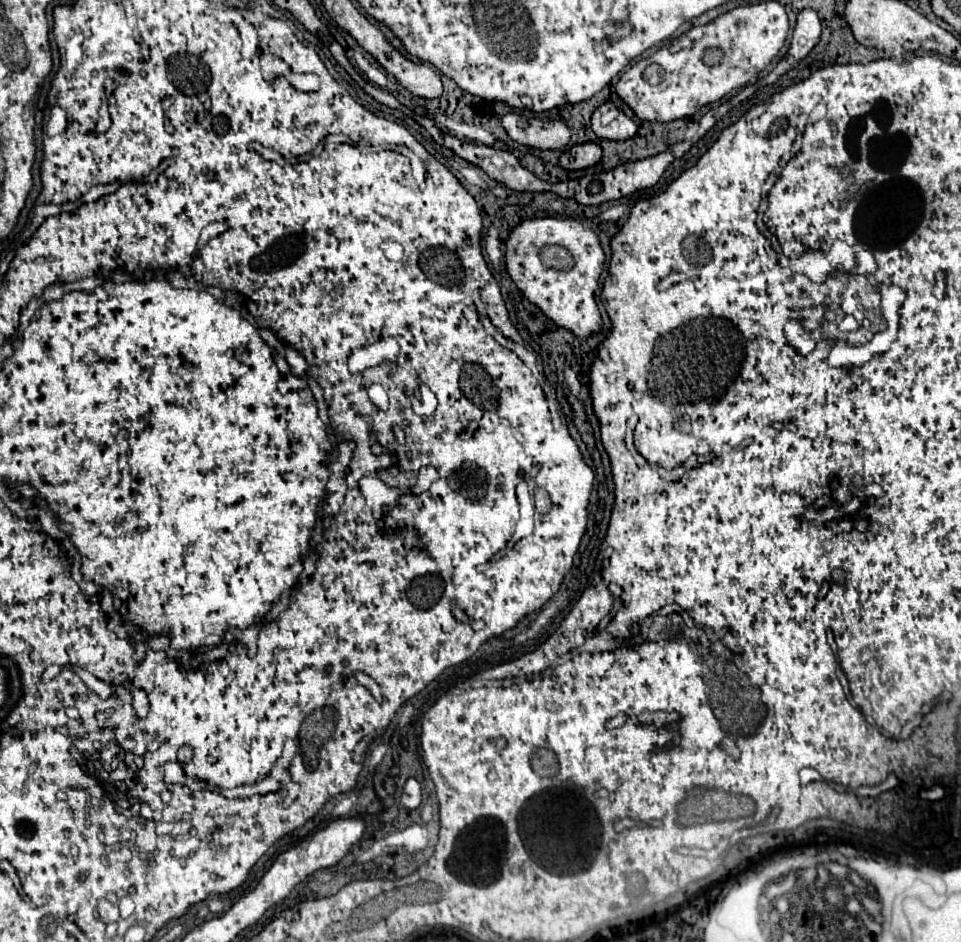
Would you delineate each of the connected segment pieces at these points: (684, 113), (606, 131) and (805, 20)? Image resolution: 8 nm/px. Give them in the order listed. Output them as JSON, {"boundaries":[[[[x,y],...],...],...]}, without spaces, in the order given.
{"boundaries":[[[[762,1],[756,5],[736,7],[724,15],[716,17],[708,25],[692,27],[682,37],[660,47],[652,57],[634,63],[616,83],[616,93],[642,121],[676,121],[676,119],[694,115],[700,107],[720,101],[730,91],[744,87],[750,79],[754,79],[784,47],[784,41],[788,37],[788,29],[790,29],[788,15],[786,15],[784,7],[776,1]]],[[[606,103],[606,105],[600,105],[594,113],[592,113],[592,131],[600,137],[600,139],[608,139],[608,141],[626,141],[626,139],[632,139],[634,135],[636,135],[636,123],[632,121],[632,119],[628,119],[622,111],[620,111],[620,115],[608,125],[608,127],[602,127],[600,125],[600,117],[602,117],[602,113],[604,111],[608,111],[610,107],[614,107],[614,105],[610,105],[610,103]]],[[[812,9],[800,11],[788,55],[792,55],[792,59],[796,63],[800,63],[820,41],[820,33],[822,33],[822,25],[820,25],[816,11],[812,11]]]]}

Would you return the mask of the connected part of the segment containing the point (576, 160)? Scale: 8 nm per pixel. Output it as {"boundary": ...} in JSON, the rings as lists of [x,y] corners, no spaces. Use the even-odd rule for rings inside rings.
{"boundary":[[[582,143],[562,153],[560,165],[566,171],[576,171],[576,169],[586,169],[586,167],[596,165],[600,157],[602,157],[602,149],[596,143]]]}

